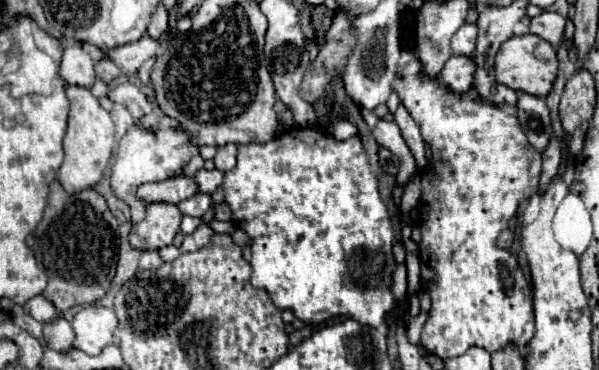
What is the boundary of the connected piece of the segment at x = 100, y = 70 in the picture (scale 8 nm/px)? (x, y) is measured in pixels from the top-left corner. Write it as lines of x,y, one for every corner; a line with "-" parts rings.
99,60
97,64
95,64
95,70
97,70
97,76
101,78
101,80
105,80
105,82
115,82
119,76
121,76
121,70
119,70
119,66
115,64
115,62
111,62
111,60

